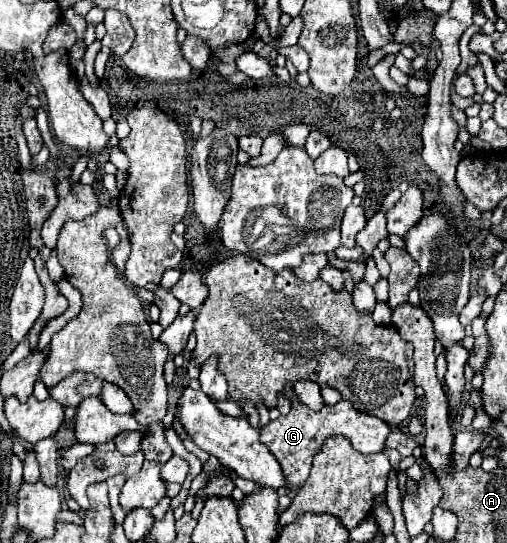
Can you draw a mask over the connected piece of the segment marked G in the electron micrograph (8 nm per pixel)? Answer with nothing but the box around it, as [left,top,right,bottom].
[259,386,391,492]

